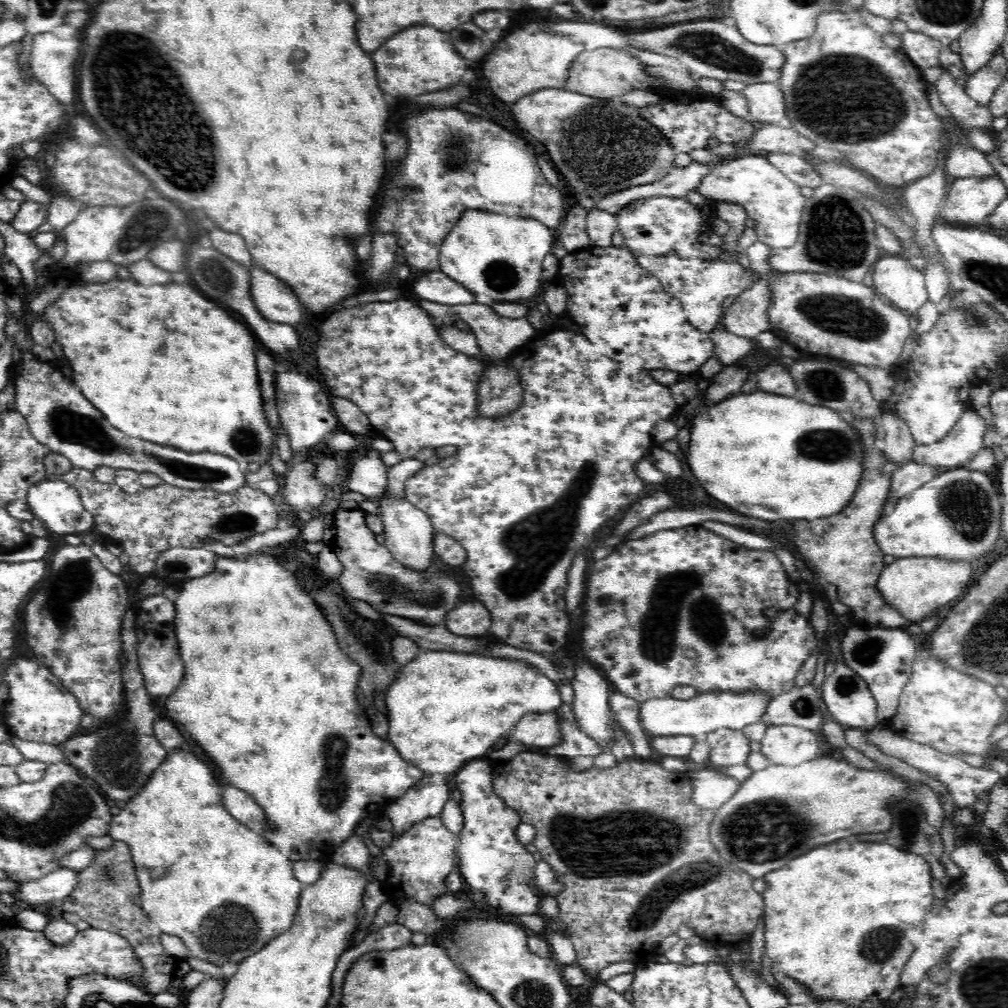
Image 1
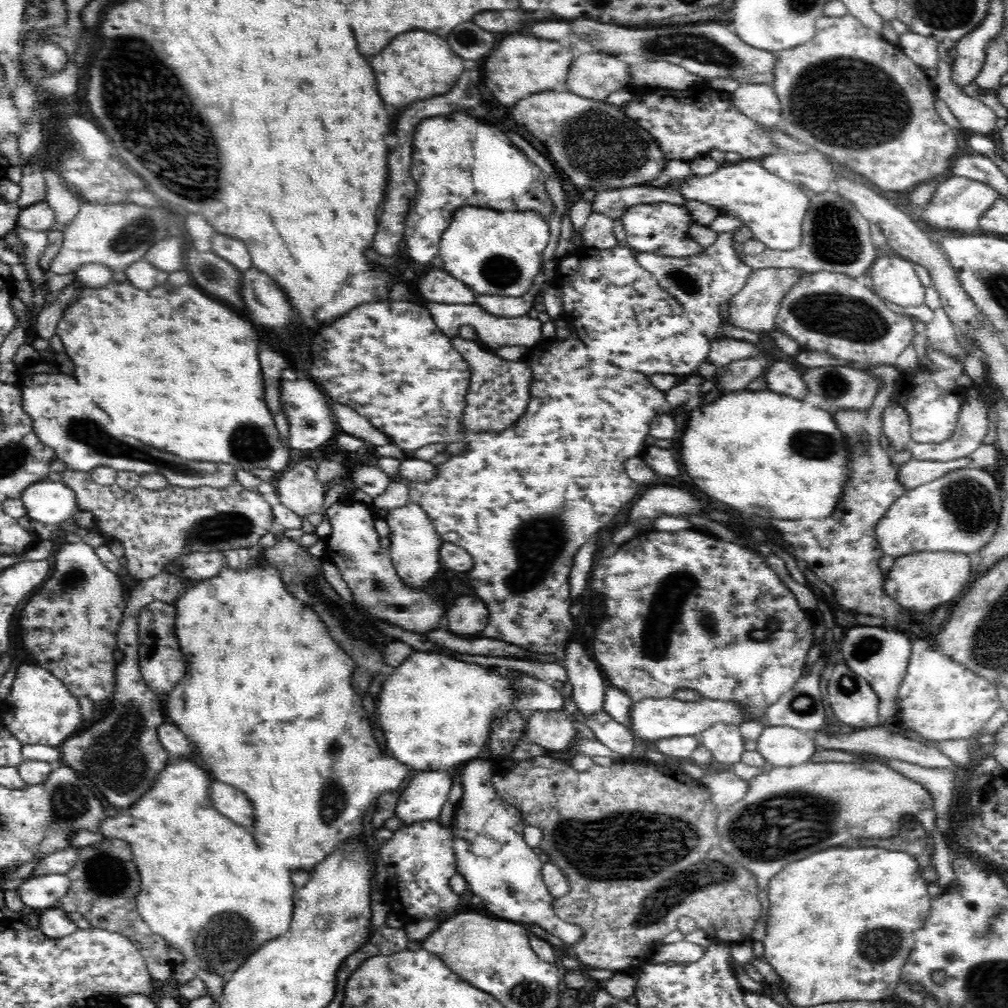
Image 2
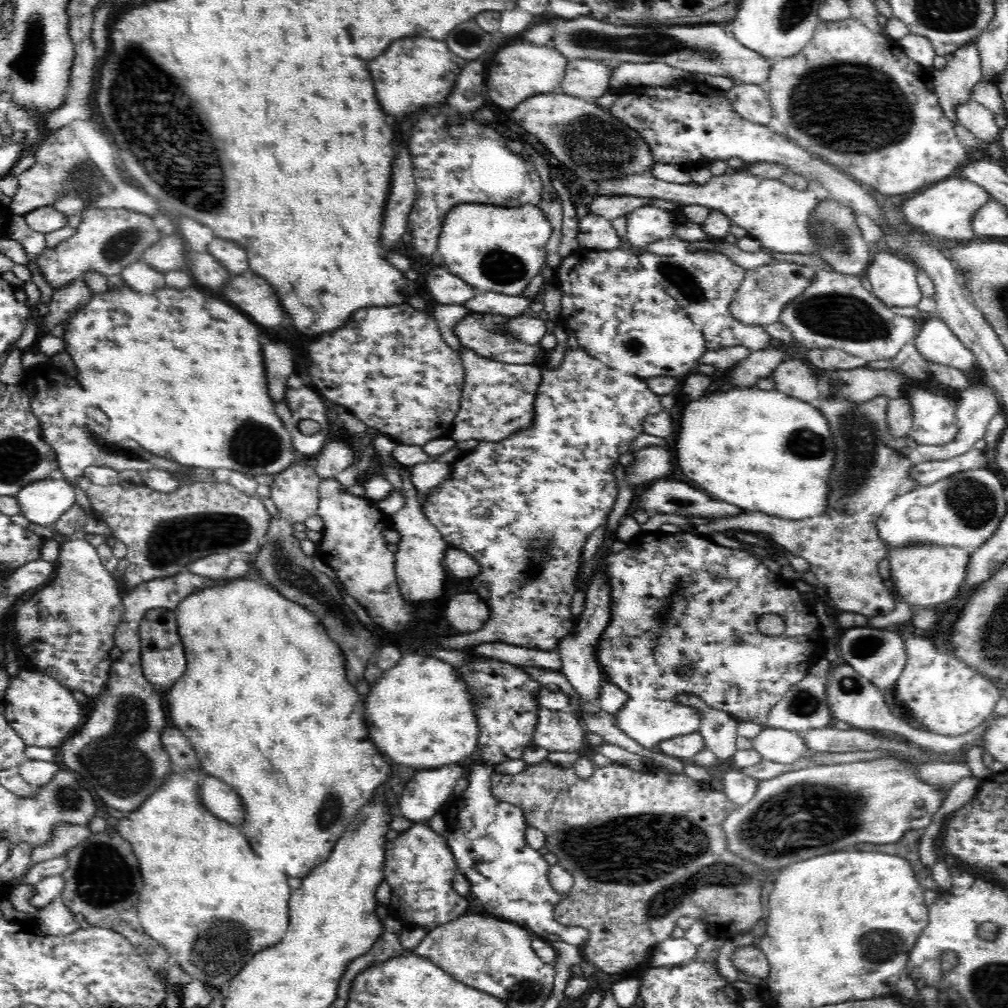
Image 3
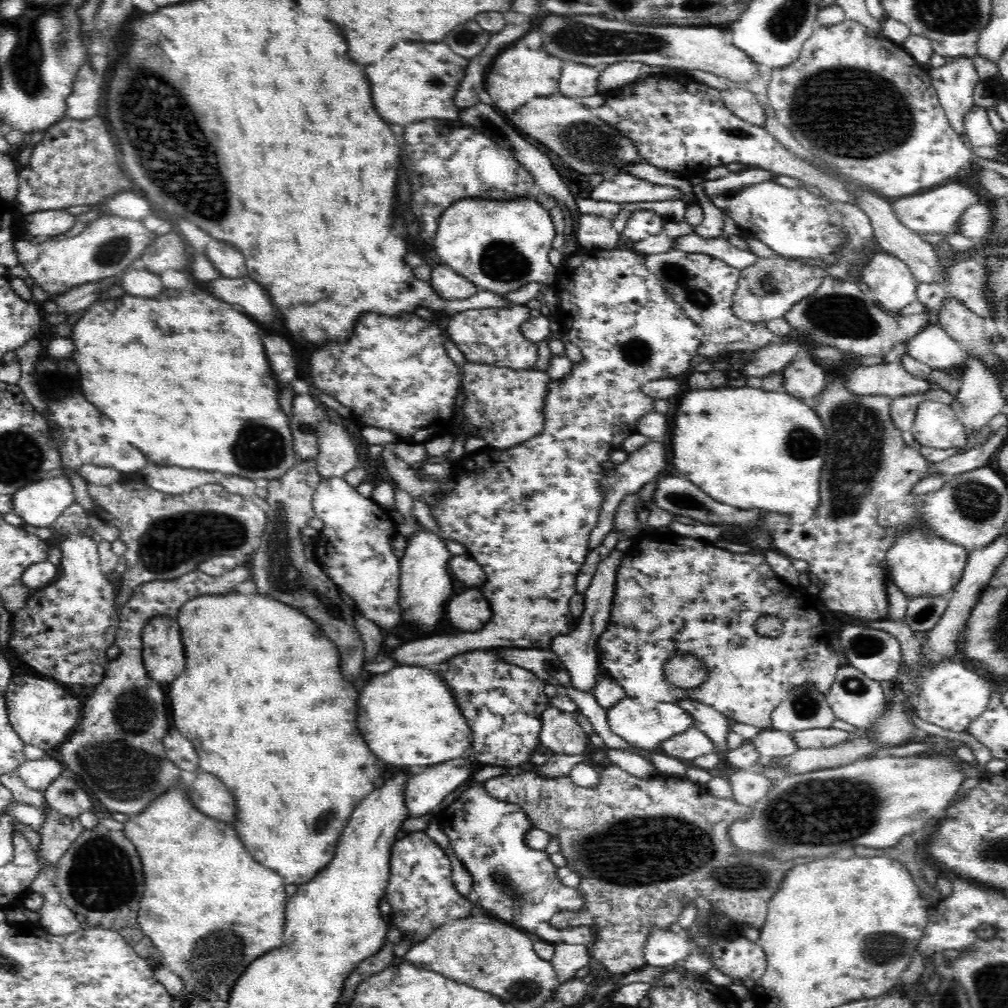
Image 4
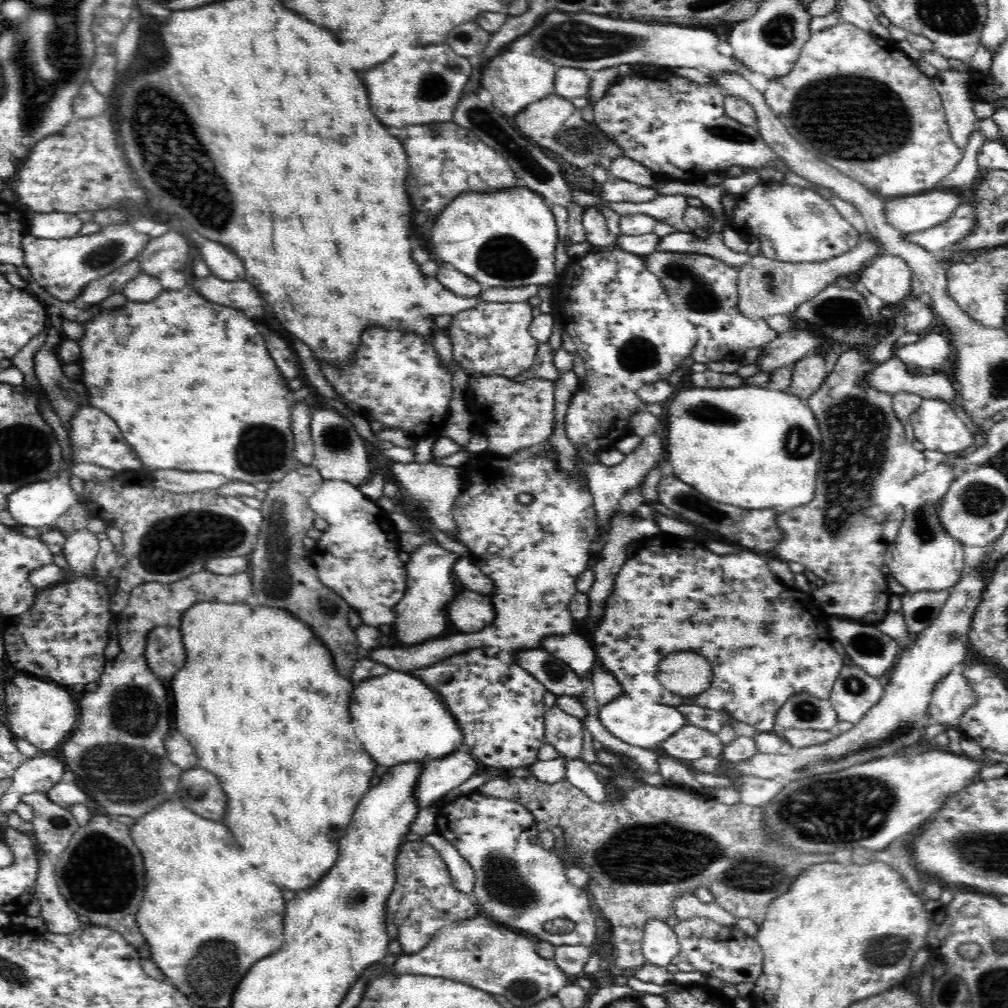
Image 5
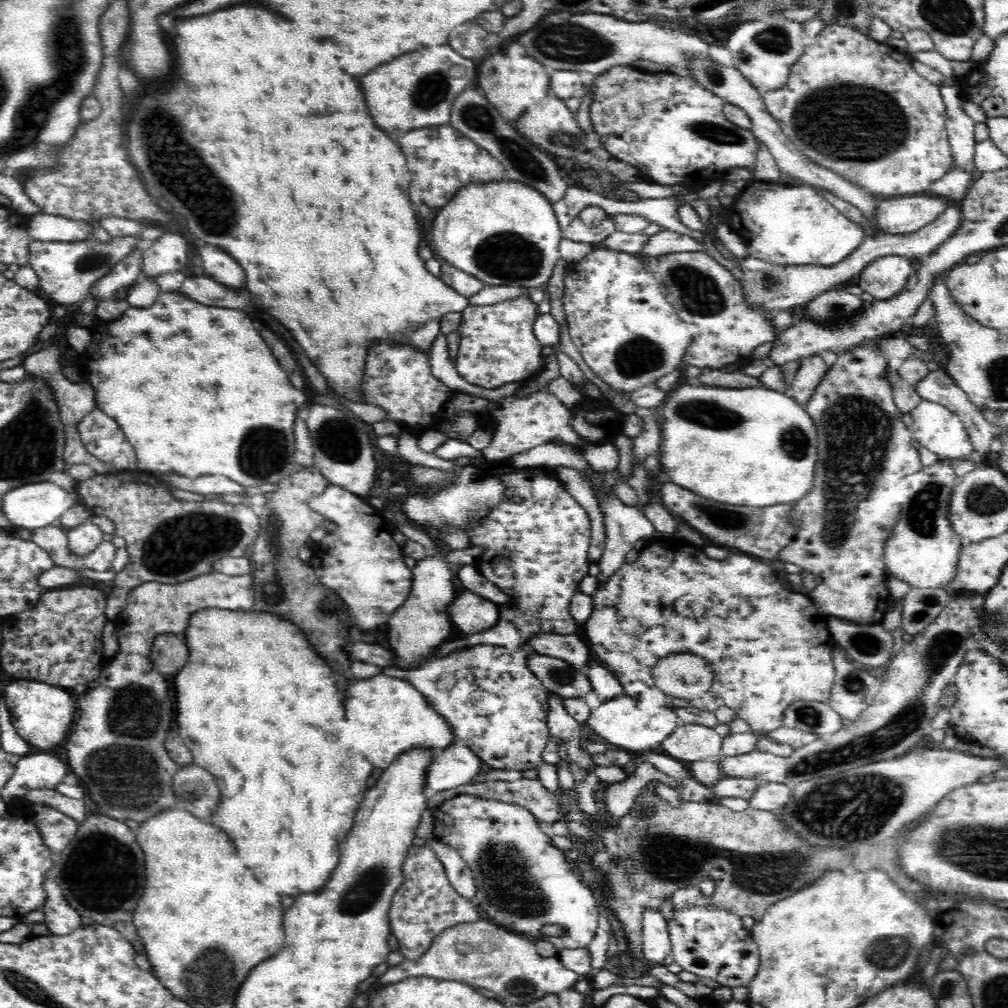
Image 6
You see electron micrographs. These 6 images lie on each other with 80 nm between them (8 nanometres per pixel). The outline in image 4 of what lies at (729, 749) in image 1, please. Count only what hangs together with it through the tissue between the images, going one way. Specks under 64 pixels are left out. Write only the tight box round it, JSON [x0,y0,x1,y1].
[676,699,733,756]

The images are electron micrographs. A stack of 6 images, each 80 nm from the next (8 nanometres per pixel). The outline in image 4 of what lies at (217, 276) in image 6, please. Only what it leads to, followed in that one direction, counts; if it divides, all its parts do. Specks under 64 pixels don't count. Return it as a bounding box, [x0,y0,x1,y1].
[203,239,246,278]

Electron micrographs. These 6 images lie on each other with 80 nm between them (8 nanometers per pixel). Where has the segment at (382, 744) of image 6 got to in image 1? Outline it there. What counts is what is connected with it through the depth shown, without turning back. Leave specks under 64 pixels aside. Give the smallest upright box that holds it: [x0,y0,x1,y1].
[385,650,563,776]

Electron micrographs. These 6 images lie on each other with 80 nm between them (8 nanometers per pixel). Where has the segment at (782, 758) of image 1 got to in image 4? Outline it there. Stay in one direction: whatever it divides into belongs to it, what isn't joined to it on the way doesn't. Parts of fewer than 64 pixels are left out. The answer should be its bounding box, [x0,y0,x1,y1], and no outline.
[750,730,798,760]

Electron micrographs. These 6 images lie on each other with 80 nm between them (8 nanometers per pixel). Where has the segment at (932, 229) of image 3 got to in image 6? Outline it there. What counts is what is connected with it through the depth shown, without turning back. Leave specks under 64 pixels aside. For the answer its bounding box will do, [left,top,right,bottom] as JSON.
[877,194,950,234]

